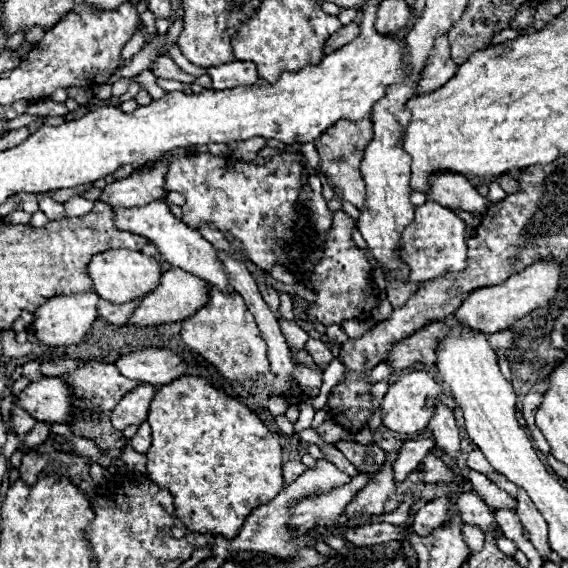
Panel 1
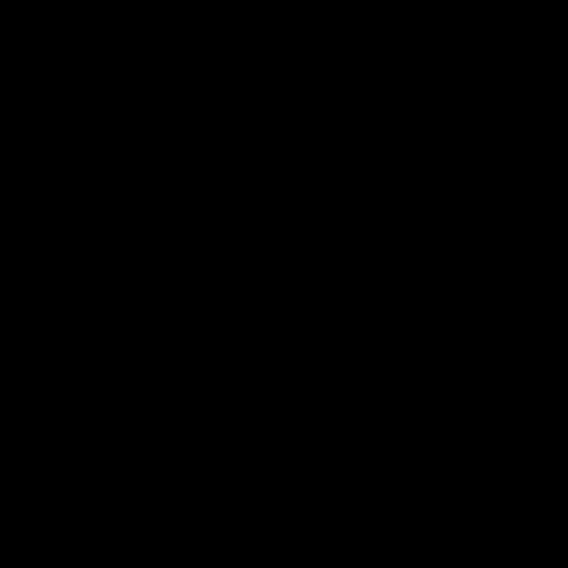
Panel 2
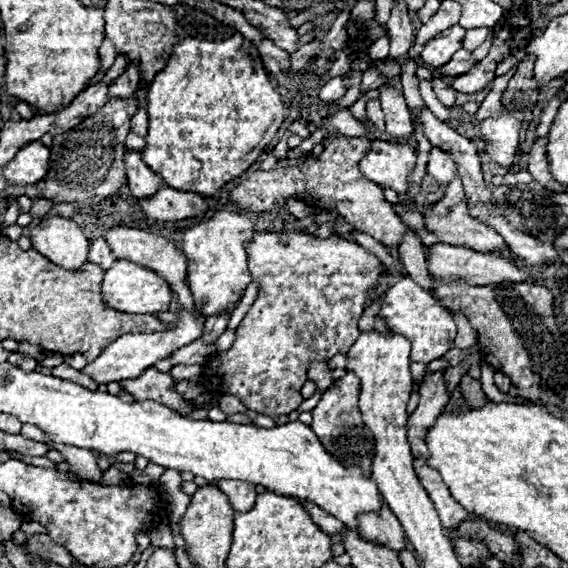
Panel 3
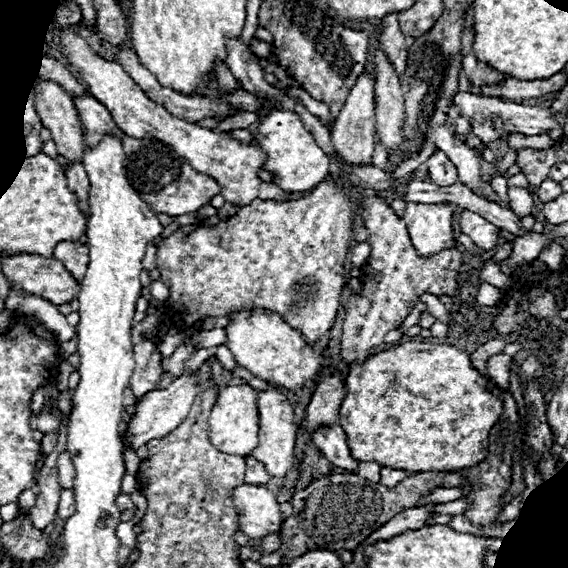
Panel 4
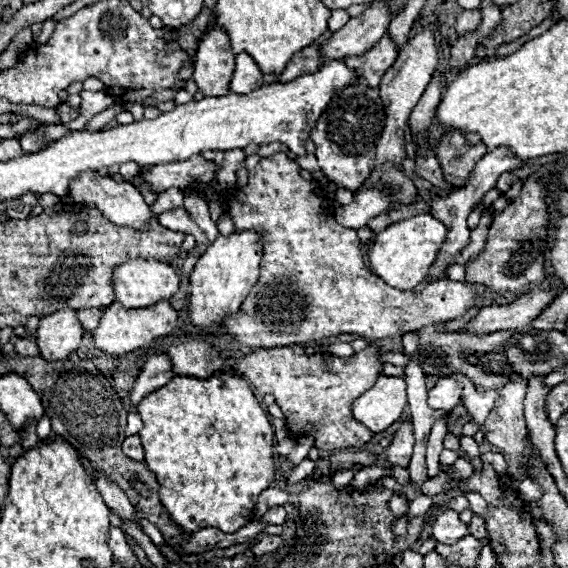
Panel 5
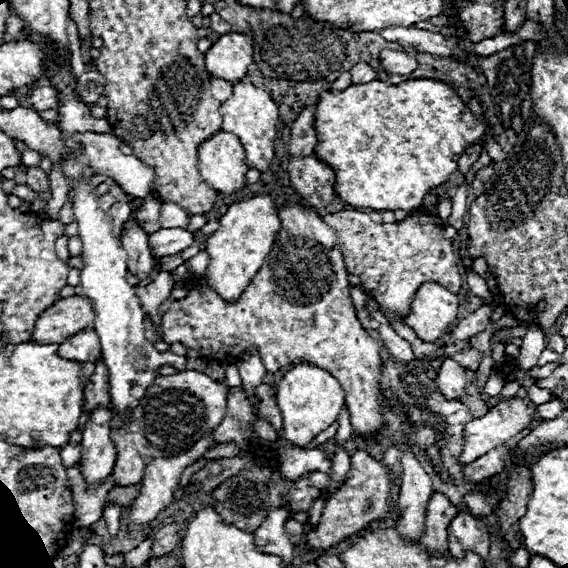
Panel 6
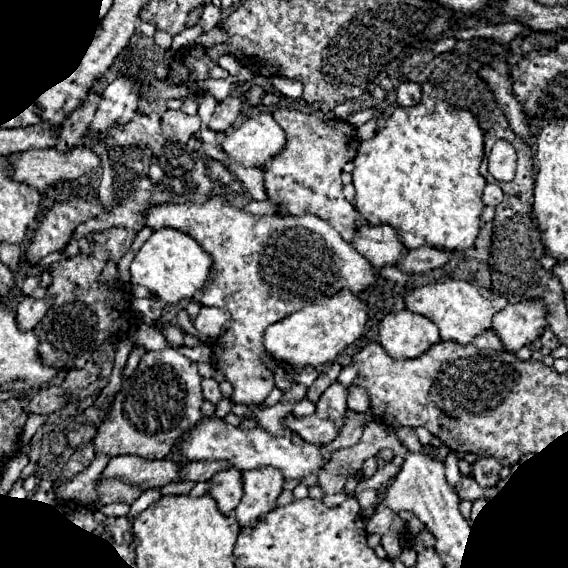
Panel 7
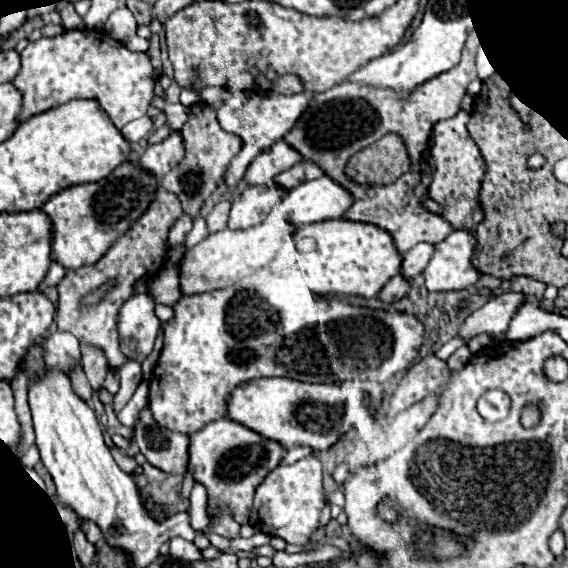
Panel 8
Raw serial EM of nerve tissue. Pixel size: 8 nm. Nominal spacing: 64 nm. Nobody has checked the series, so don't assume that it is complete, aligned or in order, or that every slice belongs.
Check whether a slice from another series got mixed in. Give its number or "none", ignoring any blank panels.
8

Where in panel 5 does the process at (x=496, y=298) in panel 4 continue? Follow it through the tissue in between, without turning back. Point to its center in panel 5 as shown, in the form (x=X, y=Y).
(x=342, y=480)

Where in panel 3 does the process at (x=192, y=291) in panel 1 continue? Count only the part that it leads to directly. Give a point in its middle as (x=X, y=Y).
(x=152, y=250)

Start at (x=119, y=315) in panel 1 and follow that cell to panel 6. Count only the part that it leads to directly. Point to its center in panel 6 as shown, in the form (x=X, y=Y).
(x=222, y=90)

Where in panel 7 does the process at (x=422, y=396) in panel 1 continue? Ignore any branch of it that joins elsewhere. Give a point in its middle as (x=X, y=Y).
(x=259, y=137)

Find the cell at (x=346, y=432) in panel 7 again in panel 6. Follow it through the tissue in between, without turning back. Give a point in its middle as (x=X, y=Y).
(x=149, y=215)

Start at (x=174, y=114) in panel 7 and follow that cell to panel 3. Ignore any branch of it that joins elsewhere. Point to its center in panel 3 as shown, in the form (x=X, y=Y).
(x=440, y=165)

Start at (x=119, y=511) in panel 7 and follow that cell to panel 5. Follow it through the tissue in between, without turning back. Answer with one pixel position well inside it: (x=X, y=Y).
(x=339, y=18)

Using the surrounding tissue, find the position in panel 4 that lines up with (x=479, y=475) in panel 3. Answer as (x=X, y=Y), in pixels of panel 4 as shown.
(x=166, y=37)

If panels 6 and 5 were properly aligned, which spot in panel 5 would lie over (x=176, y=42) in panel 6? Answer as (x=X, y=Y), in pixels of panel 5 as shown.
(x=20, y=299)

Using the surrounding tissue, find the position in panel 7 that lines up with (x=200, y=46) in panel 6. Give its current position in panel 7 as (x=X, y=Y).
(x=525, y=357)

